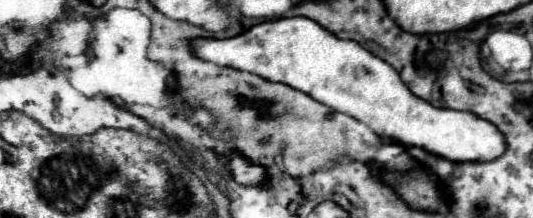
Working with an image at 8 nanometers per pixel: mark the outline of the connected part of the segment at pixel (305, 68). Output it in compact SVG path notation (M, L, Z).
M292 16L292 18L278 18L278 20L266 20L260 22L246 32L232 36L232 38L194 38L190 42L190 48L194 56L200 60L228 66L236 70L244 70L250 74L256 74L270 82L282 82L288 84L314 100L334 108L336 112L344 112L366 126L370 126L382 140L392 140L404 146L418 146L430 156L442 156L450 162L490 162L500 158L506 152L506 138L504 134L488 120L472 114L472 112L460 112L450 108L436 108L430 102L414 96L404 82L400 80L398 72L386 64L382 58L370 54L366 48L362 48L354 40L340 40L334 34L330 34L326 28L318 26L314 20L304 16Z

